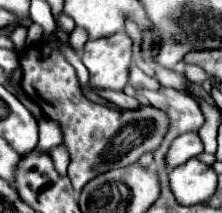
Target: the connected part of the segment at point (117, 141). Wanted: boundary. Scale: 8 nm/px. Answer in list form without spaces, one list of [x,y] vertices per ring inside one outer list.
[[[36,42],[20,60],[24,70],[22,90],[42,108],[44,116],[56,120],[62,130],[62,146],[70,154],[68,178],[72,180],[74,192],[80,192],[94,176],[104,174],[106,170],[130,166],[144,152],[152,152],[160,146],[168,128],[168,120],[160,110],[144,104],[136,112],[118,114],[86,100],[80,92],[76,70],[48,42]]]

